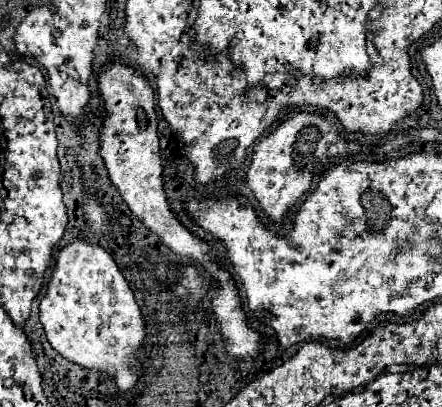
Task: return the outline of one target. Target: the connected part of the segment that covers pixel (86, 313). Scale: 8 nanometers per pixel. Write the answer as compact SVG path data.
M78 240L60 250L46 296L40 300L40 324L52 348L64 358L112 374L120 390L136 384L136 348L146 334L144 320L116 262L98 244Z

